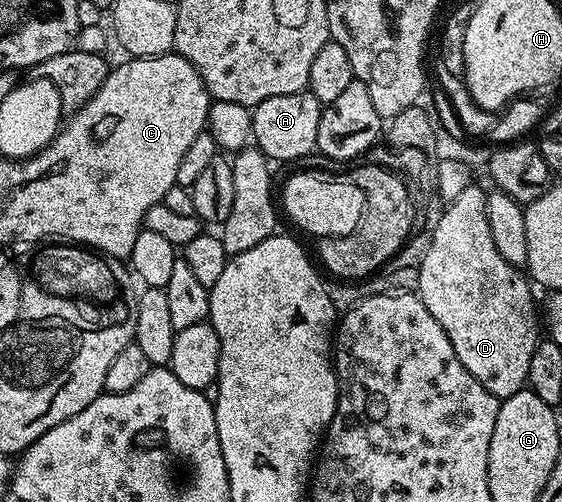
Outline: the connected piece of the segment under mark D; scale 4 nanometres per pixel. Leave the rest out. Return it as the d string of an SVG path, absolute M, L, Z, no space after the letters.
M469 185L461 189L457 201L446 204L443 216L435 223L435 232L430 232L428 251L418 265L419 299L433 313L437 325L445 329L457 361L489 389L501 401L513 397L513 393L527 387L529 360L533 358L533 349L537 349L541 338L541 311L531 292L533 283L520 268L515 267L493 245L493 233L489 233L489 217L485 217L487 191L484 188Z

